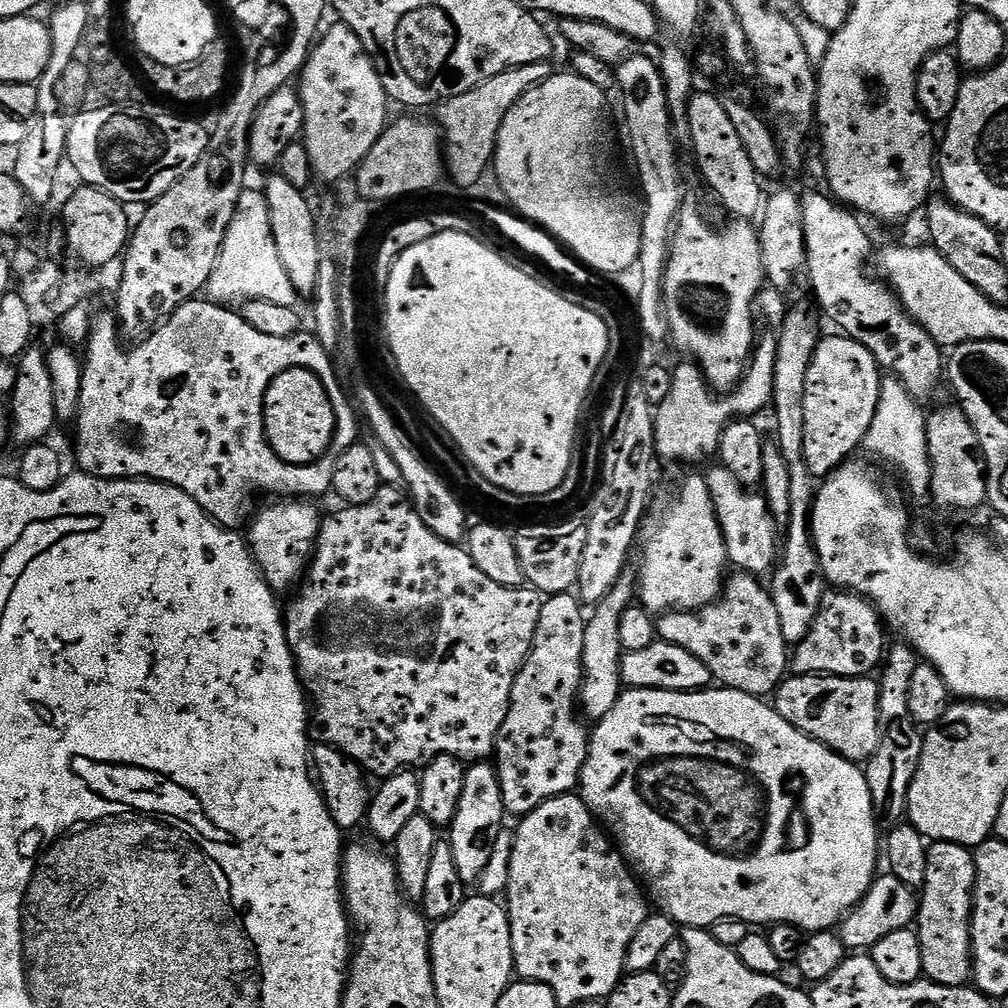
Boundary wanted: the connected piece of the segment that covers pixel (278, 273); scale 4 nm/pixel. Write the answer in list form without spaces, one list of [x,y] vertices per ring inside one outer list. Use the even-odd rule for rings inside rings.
[[[245,190],[238,198],[238,210],[234,214],[234,222],[230,222],[230,230],[226,230],[218,262],[208,279],[206,296],[221,306],[235,305],[235,300],[261,300],[275,302],[278,306],[297,307],[294,282],[290,282],[286,275],[282,258],[278,258],[278,246],[274,246],[270,210],[263,191]]]

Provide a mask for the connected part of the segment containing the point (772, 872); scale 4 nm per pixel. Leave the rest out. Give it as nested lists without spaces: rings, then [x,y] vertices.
[[[709,686],[698,692],[667,692],[661,688],[628,688],[621,691],[618,702],[614,702],[614,710],[610,710],[610,714],[606,714],[606,718],[599,720],[595,727],[591,729],[588,757],[582,766],[578,795],[595,813],[599,823],[610,833],[620,855],[630,865],[633,873],[638,874],[647,895],[654,901],[655,907],[657,904],[660,907],[657,909],[663,915],[675,920],[677,925],[684,928],[711,929],[712,924],[718,922],[718,918],[738,918],[745,920],[750,926],[760,926],[756,924],[793,924],[796,928],[805,928],[805,933],[811,934],[835,929],[840,921],[847,916],[848,911],[854,908],[856,903],[870,890],[872,881],[878,875],[878,869],[876,869],[876,828],[878,829],[878,821],[876,812],[872,809],[872,795],[870,794],[867,775],[861,769],[859,772],[856,768],[859,767],[853,761],[846,759],[845,756],[839,756],[832,749],[827,748],[825,744],[819,744],[812,737],[807,736],[805,732],[798,731],[794,725],[786,722],[786,718],[782,718],[776,713],[775,707],[771,703],[765,702],[761,697],[751,696],[745,692],[723,686]]]

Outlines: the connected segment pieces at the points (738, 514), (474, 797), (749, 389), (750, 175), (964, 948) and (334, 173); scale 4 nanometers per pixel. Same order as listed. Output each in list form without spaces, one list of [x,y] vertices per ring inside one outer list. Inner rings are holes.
[[[715,466],[706,472],[711,501],[719,520],[723,540],[726,542],[729,563],[746,572],[765,574],[773,567],[778,556],[778,525],[770,514],[768,501],[761,493],[750,494],[745,485],[740,484],[730,470]]]
[[[476,762],[469,765],[465,769],[458,810],[455,811],[455,817],[448,826],[450,831],[448,841],[454,856],[454,864],[466,886],[479,881],[505,822],[506,813],[495,767],[488,762]]]
[[[775,331],[757,339],[748,367],[739,384],[727,394],[717,394],[695,362],[675,365],[672,368],[670,394],[662,403],[655,405],[654,438],[656,455],[663,460],[681,460],[684,464],[696,464],[707,456],[715,457],[720,450],[720,439],[726,426],[737,418],[756,418],[763,408],[767,409],[774,394],[774,366],[776,365]]]
[[[697,91],[688,101],[688,121],[690,143],[696,151],[696,160],[700,163],[700,172],[704,175],[705,182],[712,187],[713,194],[724,203],[729,217],[751,221],[762,208],[762,178],[754,170],[754,162],[750,162],[746,146],[742,146],[742,138],[738,138],[738,130],[734,130],[730,114],[726,114],[724,100],[711,96],[708,92]]]
[[[954,842],[933,843],[926,858],[926,878],[918,896],[914,930],[922,946],[924,976],[934,984],[963,988],[972,980],[972,893],[975,890],[973,849]]]
[[[336,22],[327,32],[328,29],[317,39],[304,64],[304,71],[298,77],[298,91],[304,111],[302,143],[310,154],[312,171],[317,181],[325,180],[326,183],[332,184],[343,176],[351,177],[370,154],[374,142],[378,142],[389,123],[390,101],[376,65],[372,63],[372,57],[362,46],[358,34],[354,34],[354,30],[350,30],[343,22]]]

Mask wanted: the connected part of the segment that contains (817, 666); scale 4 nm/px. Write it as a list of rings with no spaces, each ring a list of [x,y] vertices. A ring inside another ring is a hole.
[[[847,590],[825,591],[816,621],[806,638],[790,652],[790,668],[795,675],[867,677],[881,667],[886,655],[885,625],[870,601]]]

